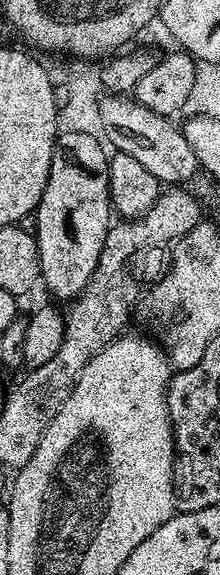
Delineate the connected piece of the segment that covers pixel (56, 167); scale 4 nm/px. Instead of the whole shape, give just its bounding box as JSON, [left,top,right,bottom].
[32,133,112,302]

